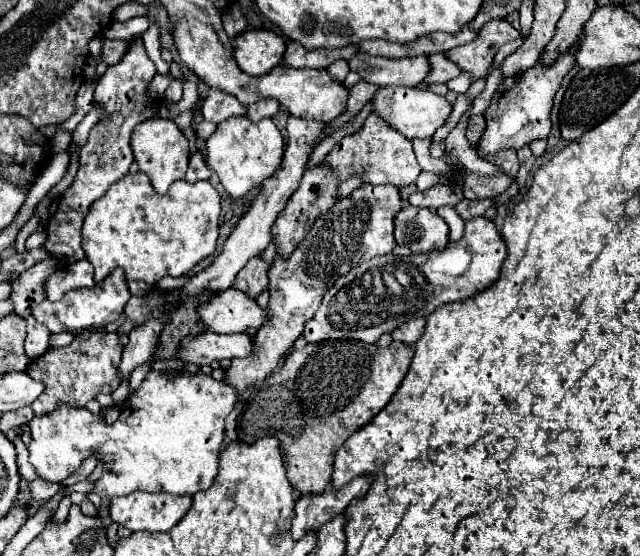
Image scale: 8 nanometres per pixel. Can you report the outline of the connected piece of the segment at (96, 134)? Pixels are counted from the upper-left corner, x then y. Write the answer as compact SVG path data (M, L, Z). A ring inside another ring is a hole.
M134 37L128 43L128 53L116 63L106 69L106 73L100 77L100 83L94 91L94 101L104 105L104 115L98 121L98 127L90 131L88 143L80 149L80 167L76 173L74 183L66 189L66 193L60 199L58 213L48 221L48 239L44 243L44 249L52 255L66 255L74 259L84 259L82 249L82 221L94 201L106 195L112 183L116 183L120 177L124 177L132 163L132 147L130 137L138 123L158 115L158 103L150 101L146 95L146 81L148 75L132 75L130 77L130 59L150 59L142 37Z

